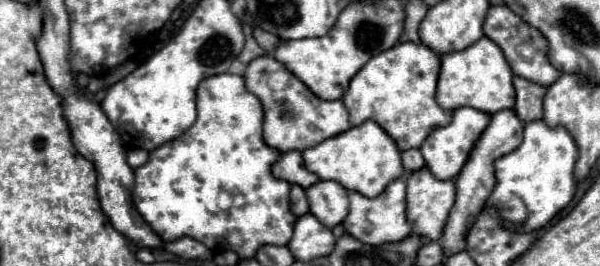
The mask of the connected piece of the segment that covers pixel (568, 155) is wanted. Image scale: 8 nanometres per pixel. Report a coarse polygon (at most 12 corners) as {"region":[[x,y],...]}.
{"region":[[524,127],[494,161],[484,209],[536,233],[574,197],[576,143],[564,127]]}

